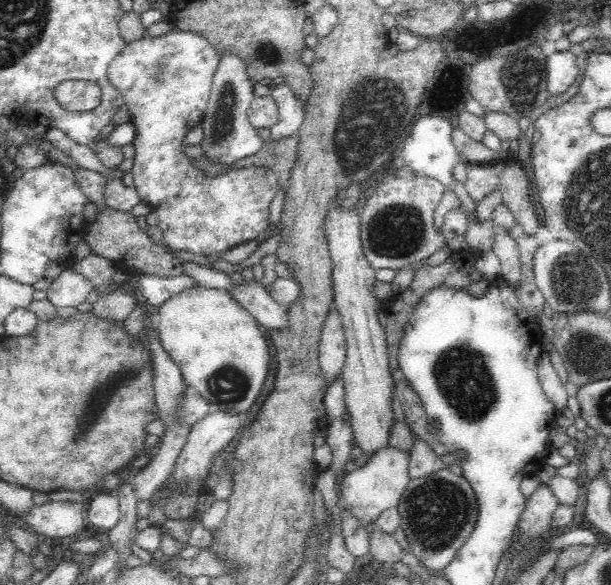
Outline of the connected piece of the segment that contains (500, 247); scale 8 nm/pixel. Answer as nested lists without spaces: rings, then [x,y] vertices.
[[[495,225],[495,245],[492,247],[493,252],[499,256],[502,266],[502,276],[507,284],[515,291],[517,284],[521,282],[521,267],[517,241],[509,233],[509,229],[501,225]]]

